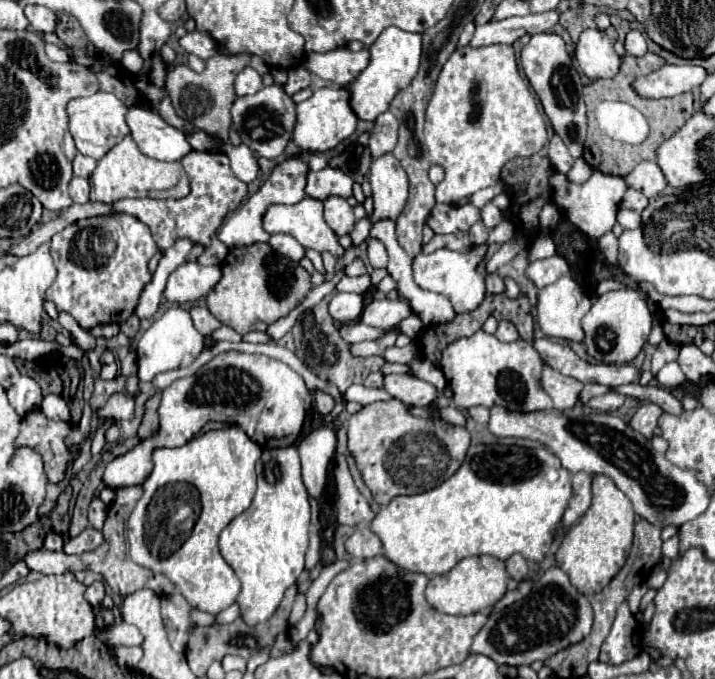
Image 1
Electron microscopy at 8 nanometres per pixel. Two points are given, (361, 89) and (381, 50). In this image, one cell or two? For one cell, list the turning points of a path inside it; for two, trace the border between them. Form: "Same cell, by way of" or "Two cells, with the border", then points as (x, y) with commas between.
Same cell, by way of (375, 68)

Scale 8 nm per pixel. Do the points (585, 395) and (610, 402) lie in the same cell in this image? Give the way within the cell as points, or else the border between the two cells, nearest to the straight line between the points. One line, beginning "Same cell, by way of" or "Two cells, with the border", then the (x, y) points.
Two cells, with the border (586, 406), (592, 398), (603, 396), (604, 394), (607, 394), (609, 391), (613, 391)

